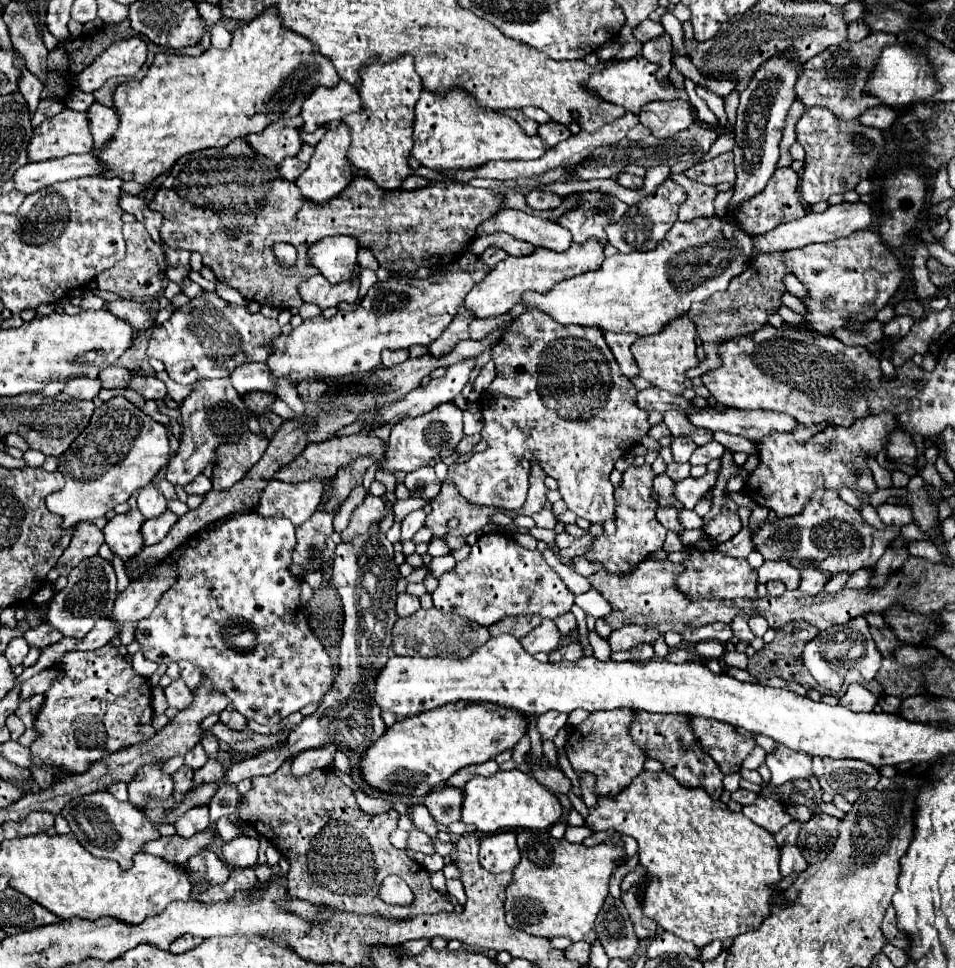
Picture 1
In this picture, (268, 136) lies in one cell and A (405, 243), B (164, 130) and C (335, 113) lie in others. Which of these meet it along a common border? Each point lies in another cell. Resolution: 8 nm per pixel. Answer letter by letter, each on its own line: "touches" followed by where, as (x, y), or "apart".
A: touches (260, 153)
B: touches (270, 124)
C: touches (303, 121)

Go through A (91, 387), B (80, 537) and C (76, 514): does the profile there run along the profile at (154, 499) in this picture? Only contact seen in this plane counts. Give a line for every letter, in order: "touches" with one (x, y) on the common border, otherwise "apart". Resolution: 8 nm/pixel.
A: apart
B: apart
C: touches (145, 485)

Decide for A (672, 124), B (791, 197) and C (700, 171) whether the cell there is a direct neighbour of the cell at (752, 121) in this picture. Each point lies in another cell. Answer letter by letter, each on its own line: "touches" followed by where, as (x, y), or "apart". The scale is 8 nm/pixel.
A: apart
B: touches (742, 203)
C: touches (734, 167)

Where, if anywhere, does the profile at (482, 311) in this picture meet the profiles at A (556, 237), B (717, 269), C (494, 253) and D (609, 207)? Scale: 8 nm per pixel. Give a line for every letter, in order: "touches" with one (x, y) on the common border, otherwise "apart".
A: touches (553, 248)
B: touches (561, 281)
C: touches (500, 261)
D: touches (587, 239)

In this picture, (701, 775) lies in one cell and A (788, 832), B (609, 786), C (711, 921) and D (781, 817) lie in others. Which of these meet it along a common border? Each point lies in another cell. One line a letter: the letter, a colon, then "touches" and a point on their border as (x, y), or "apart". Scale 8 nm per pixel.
A: apart
B: touches (634, 738)
C: touches (690, 787)
D: apart

